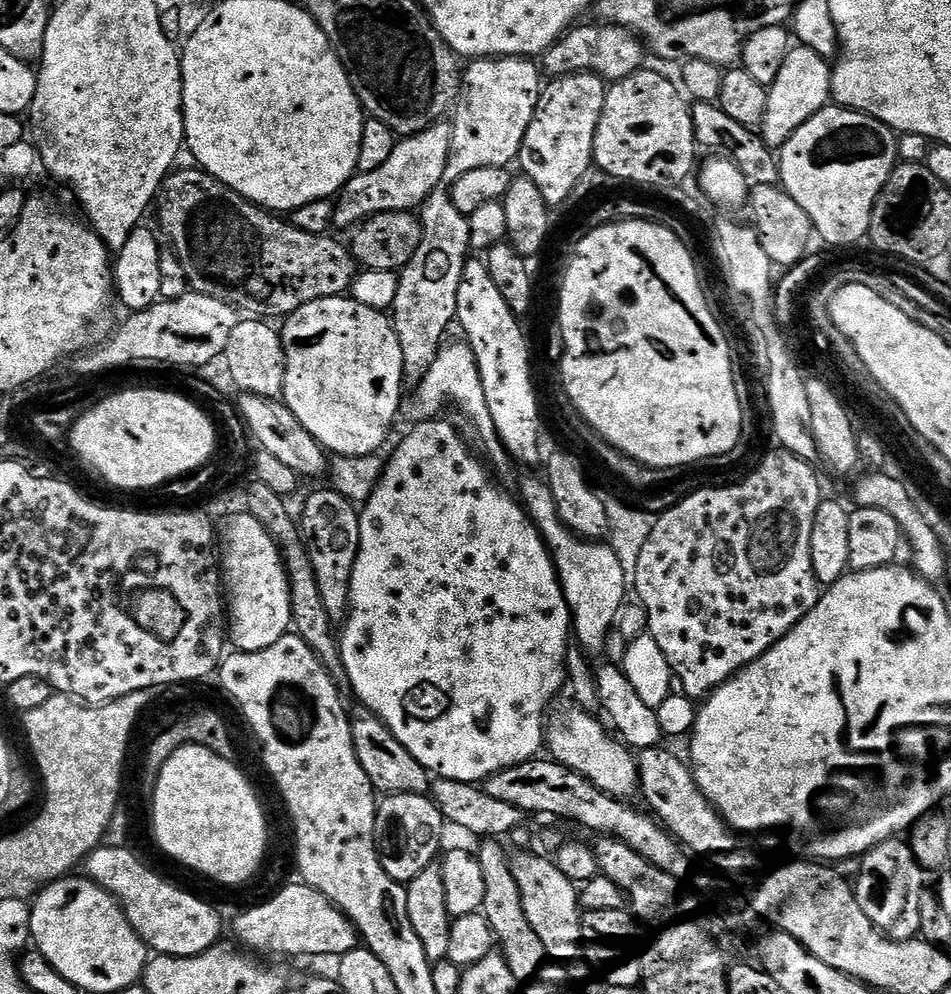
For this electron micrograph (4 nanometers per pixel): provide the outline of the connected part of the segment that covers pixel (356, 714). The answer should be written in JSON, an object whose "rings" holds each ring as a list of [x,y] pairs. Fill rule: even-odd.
{"rings":[[[363,706],[351,709],[348,725],[354,742],[354,750],[358,754],[358,762],[362,770],[366,770],[366,778],[370,778],[377,793],[425,795],[429,791],[428,769],[416,761],[414,754],[410,754],[410,750],[406,750],[406,746],[402,746],[402,742],[394,738],[392,731],[370,709]]]}

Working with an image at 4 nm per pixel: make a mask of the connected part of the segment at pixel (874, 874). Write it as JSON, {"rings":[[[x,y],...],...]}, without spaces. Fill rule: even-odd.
{"rings":[[[900,838],[887,840],[865,852],[859,864],[860,877],[855,877],[854,887],[858,906],[866,910],[866,918],[889,940],[919,937],[922,917],[918,915],[918,906],[926,891],[926,871],[912,853],[910,844]]]}

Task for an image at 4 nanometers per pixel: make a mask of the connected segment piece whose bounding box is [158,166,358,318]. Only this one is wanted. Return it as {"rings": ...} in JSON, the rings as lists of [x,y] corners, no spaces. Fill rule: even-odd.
{"rings":[[[191,166],[192,168],[181,167],[179,170],[173,171],[168,179],[164,182],[164,187],[158,193],[158,208],[160,204],[160,228],[159,231],[168,235],[167,242],[170,248],[176,253],[178,259],[181,260],[182,268],[185,270],[188,279],[188,287],[191,291],[201,292],[210,298],[218,298],[222,302],[232,305],[233,308],[244,314],[255,314],[260,318],[273,318],[272,316],[280,316],[279,318],[287,318],[291,312],[298,310],[302,306],[306,306],[306,302],[314,302],[322,298],[330,298],[331,296],[343,296],[351,289],[353,282],[356,280],[358,265],[356,259],[353,258],[349,245],[347,243],[339,244],[336,240],[331,240],[331,235],[325,234],[306,234],[306,230],[302,230],[298,226],[294,226],[291,219],[281,218],[279,215],[273,214],[269,209],[262,208],[258,204],[250,203],[246,198],[242,198],[234,190],[227,188],[222,182],[218,182],[210,173],[204,171],[199,166]]]}

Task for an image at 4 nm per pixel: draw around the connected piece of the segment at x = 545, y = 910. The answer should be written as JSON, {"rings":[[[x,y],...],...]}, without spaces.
{"rings":[[[532,850],[517,851],[511,857],[514,882],[518,882],[518,894],[522,894],[522,910],[534,926],[534,934],[542,938],[549,957],[556,962],[572,960],[582,952],[580,918],[582,909],[577,885],[558,870],[555,859],[535,856]]]}

